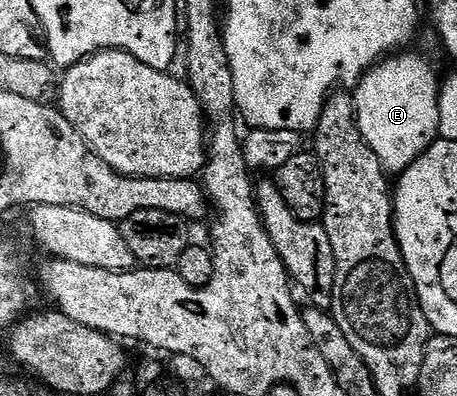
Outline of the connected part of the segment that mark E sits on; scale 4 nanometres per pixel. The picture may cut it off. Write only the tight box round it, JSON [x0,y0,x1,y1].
[355,52,441,172]

